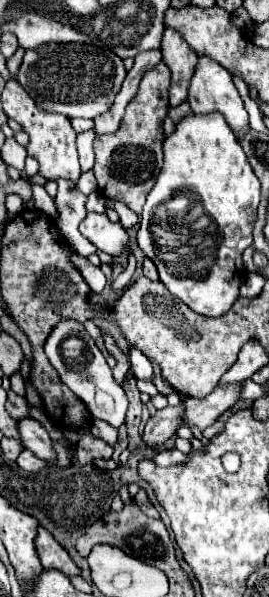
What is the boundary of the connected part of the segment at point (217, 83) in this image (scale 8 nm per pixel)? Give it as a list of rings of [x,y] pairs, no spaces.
[[[201,56],[189,86],[189,98],[187,102],[191,104],[191,110],[195,114],[211,114],[211,112],[221,112],[225,122],[229,124],[229,128],[233,130],[233,134],[237,136],[237,140],[243,140],[243,136],[249,132],[249,116],[247,110],[243,106],[243,100],[229,76],[229,72],[225,68],[221,68],[221,64],[217,64],[215,60],[209,60],[207,56]]]

